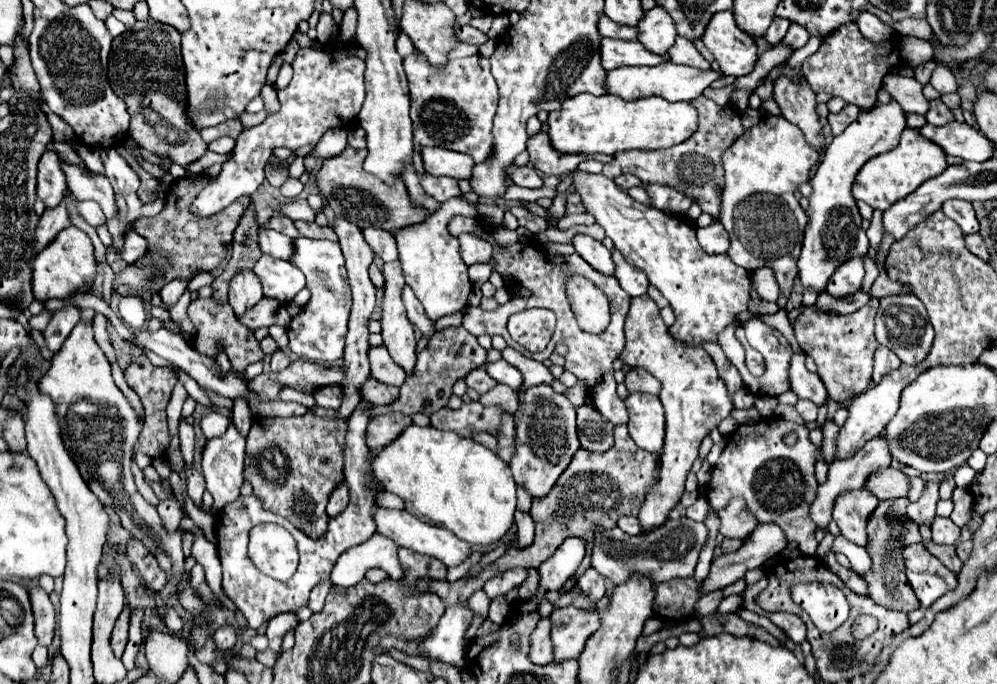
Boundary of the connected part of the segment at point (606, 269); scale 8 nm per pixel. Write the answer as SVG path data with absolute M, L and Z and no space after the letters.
M574 235L572 239L572 245L576 249L576 253L586 261L590 263L596 271L604 273L604 275L612 275L612 257L610 257L610 251L602 245L602 241L596 241L592 239L590 235Z

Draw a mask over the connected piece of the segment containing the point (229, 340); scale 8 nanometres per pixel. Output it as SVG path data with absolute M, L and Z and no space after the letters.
M214 297L198 299L198 301L190 303L188 315L190 315L190 321L196 327L196 333L192 337L192 347L198 353L202 353L202 355L206 355L210 359L216 359L218 353L226 353L230 363L232 363L234 373L242 373L248 365L264 359L264 353L262 353L254 333L236 319L230 303L220 303Z

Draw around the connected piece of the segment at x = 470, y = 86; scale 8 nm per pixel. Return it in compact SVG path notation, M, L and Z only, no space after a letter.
M414 53L404 59L404 71L410 83L410 117L416 143L468 153L474 163L482 163L492 153L492 119L498 107L498 89L490 73L490 61L480 53L454 59L444 73L436 75L436 71L424 63L424 57Z

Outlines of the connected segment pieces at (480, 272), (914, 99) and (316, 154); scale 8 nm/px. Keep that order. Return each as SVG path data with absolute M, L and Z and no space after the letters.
M490 260L488 263L476 263L476 265L470 265L470 267L468 267L470 279L472 279L472 283L476 283L478 287L480 287L482 283L486 283L486 281L488 281L488 277L490 277L490 273L492 273L492 270L492 260Z
M890 73L884 77L884 89L904 107L904 111L914 111L914 113L928 111L928 101L922 95L922 85L916 79Z
M344 129L342 131L328 131L328 135L324 135L324 139L314 147L314 151L304 157L306 171L314 171L320 161L340 155L346 147L348 147L348 139L346 139Z

